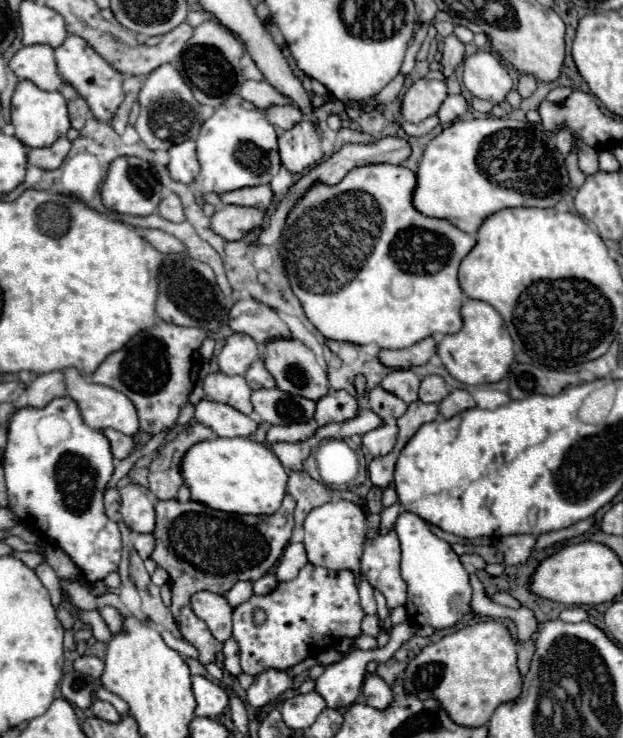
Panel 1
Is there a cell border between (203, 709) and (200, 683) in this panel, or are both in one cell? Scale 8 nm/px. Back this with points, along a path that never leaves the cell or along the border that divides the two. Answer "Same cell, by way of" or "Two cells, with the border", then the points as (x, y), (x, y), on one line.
Same cell, by way of (203, 696)

